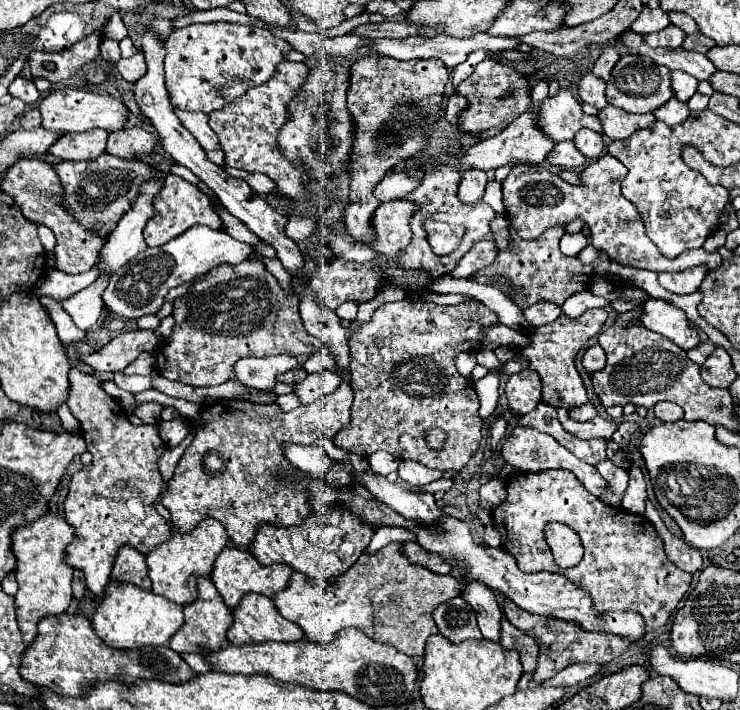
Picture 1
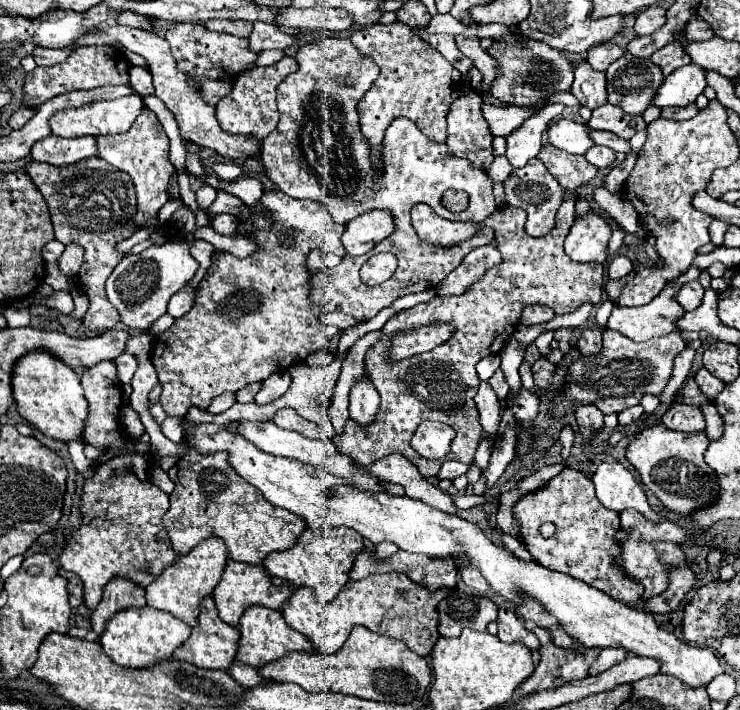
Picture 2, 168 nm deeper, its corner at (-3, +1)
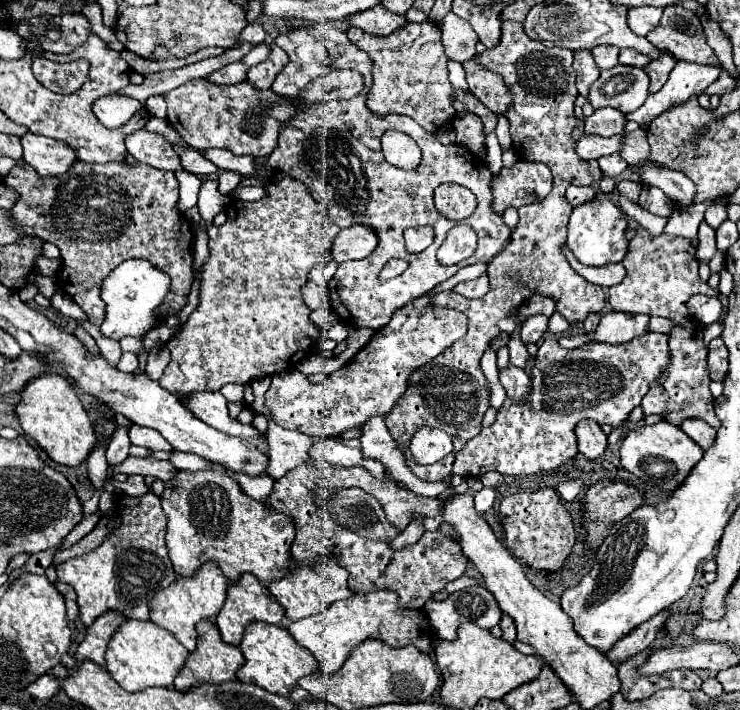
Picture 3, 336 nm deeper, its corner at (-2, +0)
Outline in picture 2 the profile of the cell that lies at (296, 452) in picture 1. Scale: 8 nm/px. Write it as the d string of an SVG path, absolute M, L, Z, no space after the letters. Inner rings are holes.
M238 420L238 422L236 422L236 432L238 432L240 436L244 436L246 440L250 440L250 442L252 442L256 448L260 448L262 452L268 452L268 454L274 454L274 456L294 458L294 460L300 460L300 462L304 462L304 464L310 464L310 466L328 470L330 474L344 478L344 480L348 480L350 484L354 484L356 488L362 488L362 490L384 492L384 486L386 486L384 482L378 482L374 476L364 474L360 468L356 468L356 466L354 466L354 460L348 458L348 456L344 456L344 454L340 454L332 442L324 442L324 440L308 440L308 438L304 438L304 436L298 434L298 432L290 432L290 430L282 430L282 428L278 428L274 422Z

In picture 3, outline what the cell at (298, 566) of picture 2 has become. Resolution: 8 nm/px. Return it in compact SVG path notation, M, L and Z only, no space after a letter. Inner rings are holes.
M323 557L319 565L299 565L291 569L291 573L287 573L285 577L271 581L269 591L285 609L287 621L297 621L297 619L321 613L323 609L327 609L339 599L347 599L351 595L347 577L349 573L337 563L337 557Z

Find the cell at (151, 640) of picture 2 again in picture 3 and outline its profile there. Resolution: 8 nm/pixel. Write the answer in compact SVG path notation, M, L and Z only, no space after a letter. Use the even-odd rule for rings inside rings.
M127 619L111 637L105 653L107 671L127 691L141 691L147 687L171 687L175 673L185 663L189 651L185 645L167 629L161 629L153 621Z

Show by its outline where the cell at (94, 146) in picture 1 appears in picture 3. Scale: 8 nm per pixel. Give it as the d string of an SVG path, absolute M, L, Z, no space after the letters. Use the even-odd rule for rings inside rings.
M25 133L21 137L21 145L23 145L23 161L35 167L39 175L65 173L77 161L73 147L51 137Z

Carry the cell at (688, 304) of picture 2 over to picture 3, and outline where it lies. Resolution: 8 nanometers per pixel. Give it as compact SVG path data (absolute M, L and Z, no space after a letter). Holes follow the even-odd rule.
M693 295L687 301L687 309L689 309L689 315L695 317L703 325L715 323L723 313L721 301L715 297L707 297L707 295Z

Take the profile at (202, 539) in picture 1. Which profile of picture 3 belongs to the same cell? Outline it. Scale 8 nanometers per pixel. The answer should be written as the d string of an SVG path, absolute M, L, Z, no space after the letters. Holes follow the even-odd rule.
M207 561L205 565L201 565L191 577L177 577L169 587L165 587L163 591L159 591L151 603L149 603L149 611L151 611L151 621L157 623L159 627L175 633L175 637L179 637L179 641L189 649L195 651L197 647L197 623L201 619L215 619L223 601L225 601L225 591L229 587L229 579L221 573L221 567L215 561Z

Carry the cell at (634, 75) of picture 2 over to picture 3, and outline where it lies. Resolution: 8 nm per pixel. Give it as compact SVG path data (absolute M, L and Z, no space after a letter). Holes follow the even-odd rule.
M615 65L613 69L601 71L599 79L595 81L595 85L591 85L591 93L589 93L589 101L595 109L599 107L613 107L619 109L623 113L631 113L635 109L639 109L645 99L649 95L649 77L641 67L631 67L631 65Z

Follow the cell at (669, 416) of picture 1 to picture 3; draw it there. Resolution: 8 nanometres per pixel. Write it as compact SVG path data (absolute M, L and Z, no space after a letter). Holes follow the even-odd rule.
M689 417L679 427L681 427L681 431L685 431L703 449L707 449L713 443L715 433L717 433L709 423L703 423L699 417Z

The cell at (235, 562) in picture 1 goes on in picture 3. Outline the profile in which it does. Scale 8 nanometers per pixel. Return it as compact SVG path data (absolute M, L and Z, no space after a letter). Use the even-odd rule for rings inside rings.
M243 573L243 575L239 575L239 579L233 585L229 585L227 601L223 603L215 623L217 623L217 627L221 631L221 639L225 643L239 645L241 637L243 637L243 629L251 621L267 621L267 623L279 625L283 621L283 617L285 617L285 609L281 609L281 605L275 601L275 597L271 597L267 585L261 583L257 577L253 577L251 573Z

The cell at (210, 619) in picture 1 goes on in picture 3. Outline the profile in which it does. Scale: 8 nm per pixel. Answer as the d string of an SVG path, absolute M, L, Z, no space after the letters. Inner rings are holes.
M203 619L203 621L197 625L197 633L199 633L197 651L195 651L195 653L189 653L185 665L179 669L179 673L177 673L177 677L175 677L175 689L185 691L185 689L189 689L191 685L201 683L201 681L219 683L219 681L233 681L233 679L237 679L237 677L235 677L235 671L239 669L239 665L243 665L243 653L241 653L241 649L235 647L235 645L223 643L217 625L215 625L213 621L209 621L209 619Z

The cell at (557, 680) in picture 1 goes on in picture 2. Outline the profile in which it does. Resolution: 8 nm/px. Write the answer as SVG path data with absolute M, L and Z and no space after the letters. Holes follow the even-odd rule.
M604 648L604 650L600 650L596 662L592 664L590 674L600 674L600 672L612 668L614 664L618 664L620 660L624 660L626 656L628 656L626 648Z

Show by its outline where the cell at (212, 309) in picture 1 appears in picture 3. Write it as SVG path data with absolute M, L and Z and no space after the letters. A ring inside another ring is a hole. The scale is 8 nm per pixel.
M283 179L283 181L277 181L277 183L269 183L265 187L267 195L259 201L253 201L253 203L245 203L245 201L233 201L225 207L225 215L229 217L225 225L221 227L211 227L207 233L209 233L209 259L205 261L203 265L203 273L201 273L201 289L199 289L199 305L197 309L193 311L193 315L189 315L187 323L179 329L177 335L173 335L169 341L167 341L167 349L171 353L171 361L169 365L165 367L165 373L163 377L159 379L159 385L163 385L163 389L167 389L171 395L187 401L193 393L199 393L199 391L219 391L225 383L251 383L253 379L259 379L259 377L269 377L269 375L275 375L275 373L281 373L281 371L287 371L291 367L297 367L301 363L301 359L307 355L307 351L311 349L311 345L315 345L321 337L323 337L323 331L311 321L309 317L309 307L303 303L303 297L301 297L301 285L307 281L307 275L309 271L331 259L331 247L333 247L333 241L337 237L337 233L341 231L337 225L331 223L331 219L327 217L327 209L315 201L305 185L297 179Z

